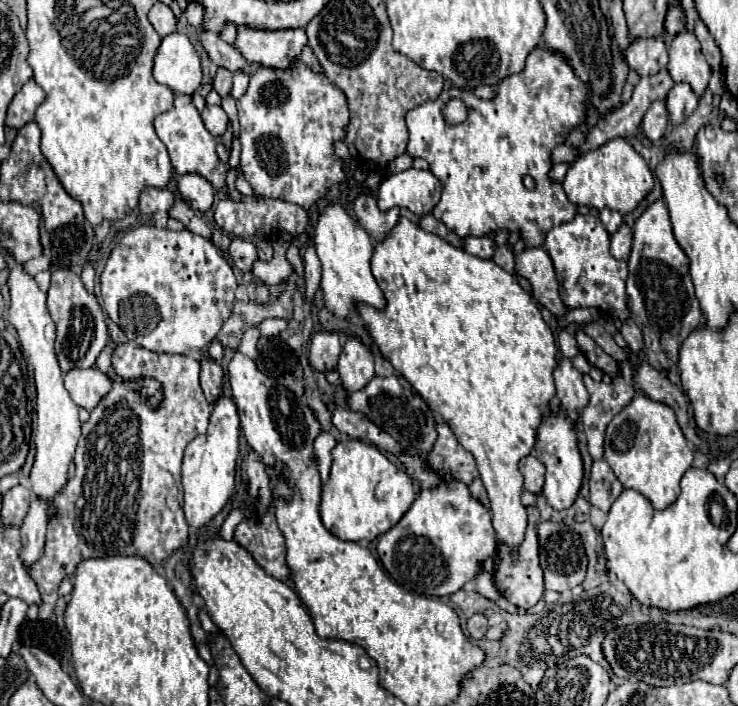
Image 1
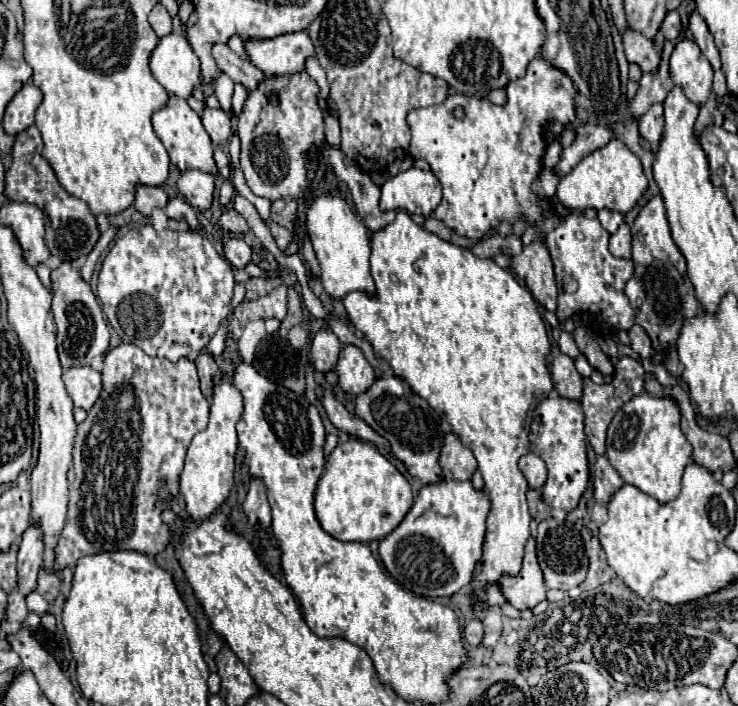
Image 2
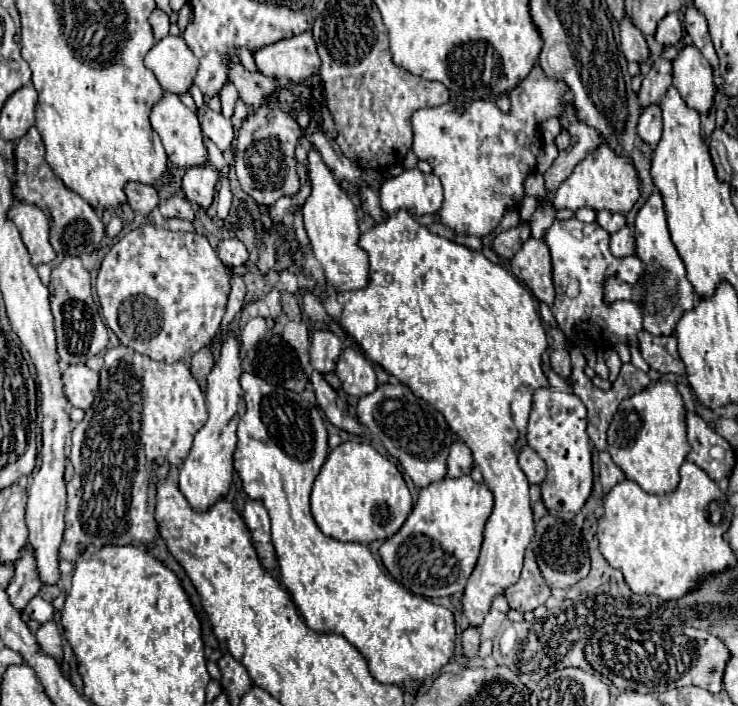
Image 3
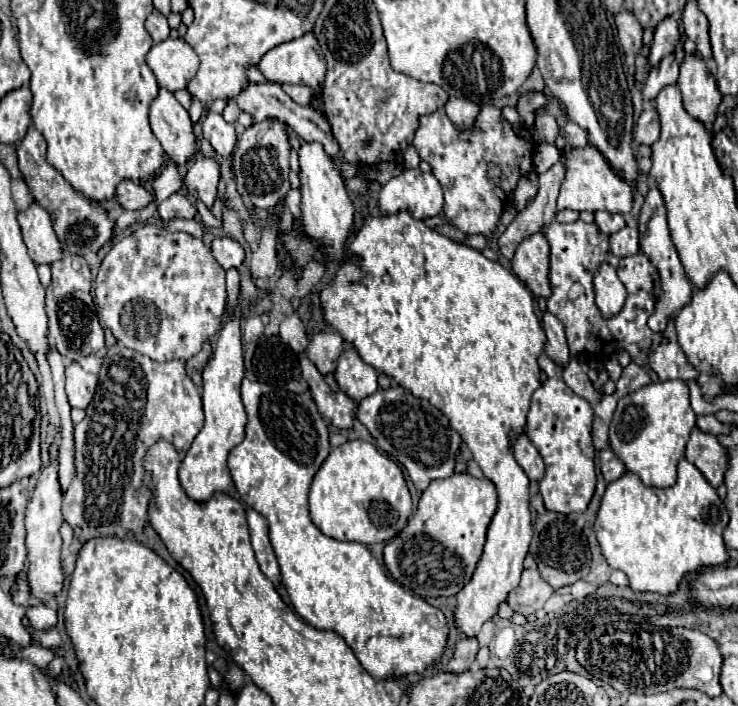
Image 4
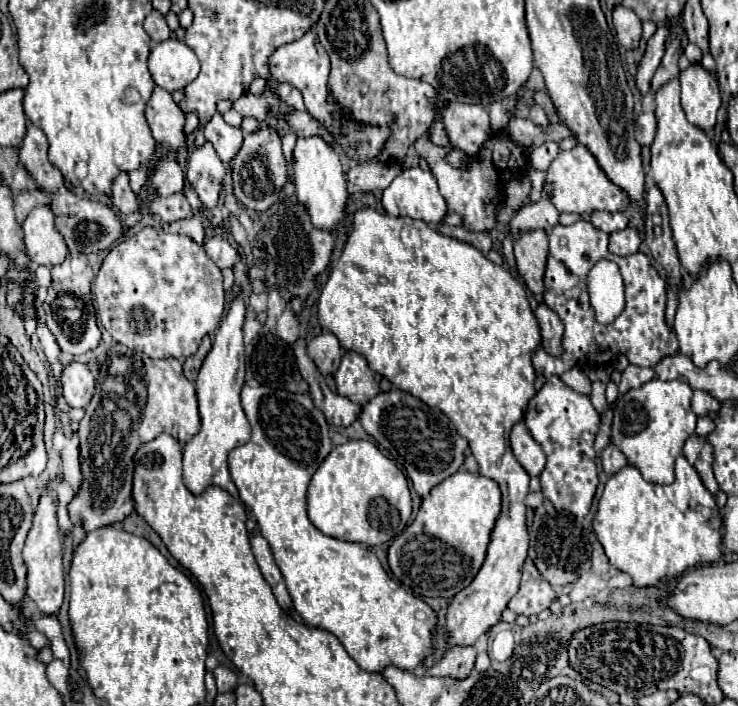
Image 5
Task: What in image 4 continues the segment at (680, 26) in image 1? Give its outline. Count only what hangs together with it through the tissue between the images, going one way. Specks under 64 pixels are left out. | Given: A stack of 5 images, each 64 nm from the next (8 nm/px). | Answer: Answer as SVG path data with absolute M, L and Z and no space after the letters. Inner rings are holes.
M668 16L654 30L654 40L652 40L652 46L650 46L650 56L648 56L650 64L652 66L658 64L662 60L662 56L670 54L678 42L680 42L678 20L674 16Z

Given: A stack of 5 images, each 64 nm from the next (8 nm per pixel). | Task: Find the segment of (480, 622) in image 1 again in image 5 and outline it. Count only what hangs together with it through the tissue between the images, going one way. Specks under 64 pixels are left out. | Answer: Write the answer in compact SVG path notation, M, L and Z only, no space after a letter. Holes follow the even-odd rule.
M452 646L442 662L436 666L428 668L428 676L452 676L452 678L464 678L472 672L474 668L474 658L476 658L476 648L474 646Z

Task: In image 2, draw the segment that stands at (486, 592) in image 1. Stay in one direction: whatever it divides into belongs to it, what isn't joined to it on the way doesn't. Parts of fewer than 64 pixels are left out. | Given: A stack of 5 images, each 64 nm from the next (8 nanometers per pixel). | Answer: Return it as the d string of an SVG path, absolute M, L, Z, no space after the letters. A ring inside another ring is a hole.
M488 586L486 588L486 594L484 594L484 600L490 604L490 606L502 606L506 600L504 600L504 596L502 596L502 592L500 592L500 588L498 586Z

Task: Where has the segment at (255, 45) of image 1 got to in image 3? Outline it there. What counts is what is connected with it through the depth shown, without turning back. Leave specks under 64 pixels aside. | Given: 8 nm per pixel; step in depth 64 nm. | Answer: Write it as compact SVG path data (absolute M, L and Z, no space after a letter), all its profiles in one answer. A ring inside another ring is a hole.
M310 32L278 40L254 52L254 62L268 78L308 82L320 70L320 58Z

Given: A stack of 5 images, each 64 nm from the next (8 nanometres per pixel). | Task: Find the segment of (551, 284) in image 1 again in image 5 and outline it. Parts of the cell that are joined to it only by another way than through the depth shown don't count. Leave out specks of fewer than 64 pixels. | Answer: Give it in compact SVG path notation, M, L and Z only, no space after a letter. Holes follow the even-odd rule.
M544 230L528 232L528 236L520 236L514 248L516 268L520 278L534 294L544 294L544 270L548 256L548 236Z

